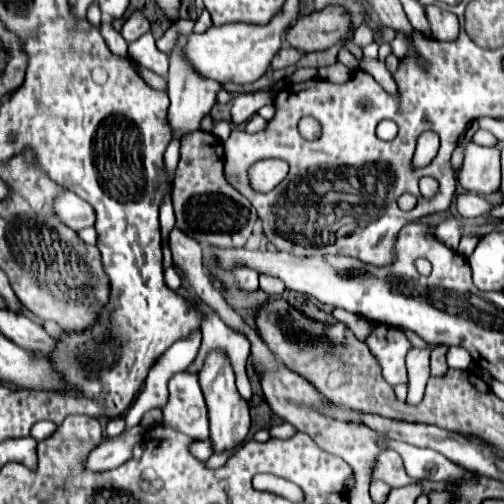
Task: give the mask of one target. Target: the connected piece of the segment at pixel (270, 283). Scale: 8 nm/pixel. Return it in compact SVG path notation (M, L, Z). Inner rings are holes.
M260 278L260 288L268 294L268 296L280 296L284 292L282 282L276 282L274 278Z

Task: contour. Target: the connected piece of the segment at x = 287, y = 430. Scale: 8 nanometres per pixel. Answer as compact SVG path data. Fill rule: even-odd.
M284 422L284 424L280 424L280 426L272 426L272 428L270 428L270 436L272 436L272 438L282 438L282 440L286 440L286 438L294 436L294 432L296 432L296 428L294 428L292 424L288 424L288 422Z

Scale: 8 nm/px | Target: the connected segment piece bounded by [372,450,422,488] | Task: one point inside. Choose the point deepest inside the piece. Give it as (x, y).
(390, 468)

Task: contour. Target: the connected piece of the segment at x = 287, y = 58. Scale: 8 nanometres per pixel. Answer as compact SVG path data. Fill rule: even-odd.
M280 48L280 52L272 58L272 64L270 64L270 68L272 70L278 70L278 68L286 68L286 66L294 66L298 60L300 60L300 56L302 56L302 52L298 52L298 50L294 50L294 48Z

